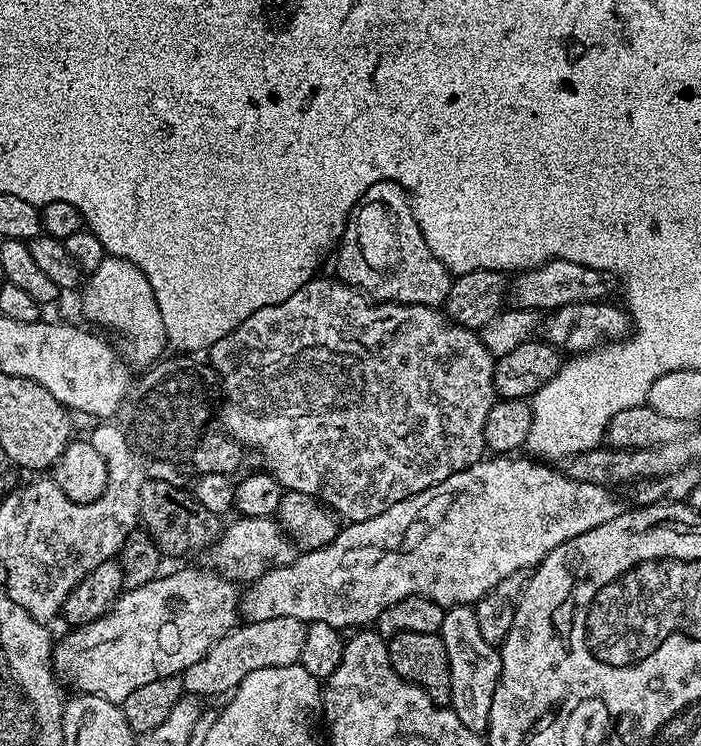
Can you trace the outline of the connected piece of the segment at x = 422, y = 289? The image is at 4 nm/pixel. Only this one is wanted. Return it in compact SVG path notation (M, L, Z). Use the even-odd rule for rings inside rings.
M393 180L374 182L374 186L370 186L370 190L366 190L366 194L362 194L362 198L352 207L335 256L335 275L345 284L359 288L364 295L371 296L377 302L421 304L427 308L440 308L452 289L453 273L442 262L438 262L430 246L426 246L426 238L422 238L422 230L418 226L416 215L412 213L408 193Z

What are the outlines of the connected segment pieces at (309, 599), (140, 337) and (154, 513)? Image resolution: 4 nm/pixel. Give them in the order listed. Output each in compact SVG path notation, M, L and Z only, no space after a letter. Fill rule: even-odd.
M496 454L491 458L479 460L477 464L466 470L450 474L450 478L446 478L446 482L438 482L438 486L427 488L426 491L420 492L417 496L406 498L402 502L394 502L394 506L390 506L390 510L386 510L374 518L345 523L326 547L301 551L294 562L281 568L272 568L266 574L262 574L262 578L247 585L240 598L240 616L248 622L253 620L266 622L266 618L298 618L305 622L321 620L341 630L347 630L347 628L356 630L361 626L371 625L382 614L382 610L394 606L394 602L411 596L425 596L438 602L446 610L456 608L459 604L475 606L487 592L494 590L494 586L498 586L498 582L502 582L502 578L510 578L510 574L515 572L535 569L536 565L542 563L546 558L546 554L550 554L550 550L554 550L558 546L570 542L570 538L578 538L578 534L586 534L586 530L594 530L620 515L621 505L616 505L615 498L608 493L611 491L605 485L578 482L574 478L565 476L563 471L556 469L555 472L552 469L555 467L544 462L537 462L532 458L527 458L528 460L516 459L520 458L513 458L508 454Z
M105 255L102 266L98 266L98 270L94 270L83 281L83 292L80 308L84 311L85 318L104 328L120 332L124 339L122 352L129 365L137 364L137 369L144 370L165 355L164 348L166 349L168 339L166 326L162 326L162 313L158 310L158 302L146 274L142 274L134 262Z
M145 479L140 495L140 524L145 532L154 538L161 553L168 556L184 556L195 548L203 549L214 540L220 539L222 531L221 517L214 515L202 502L198 502L191 491L183 487Z

